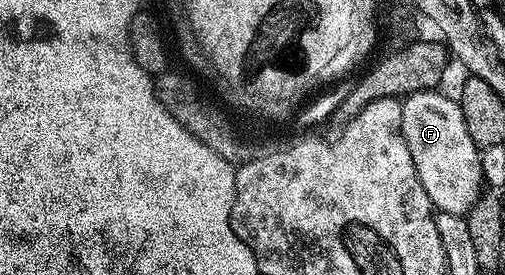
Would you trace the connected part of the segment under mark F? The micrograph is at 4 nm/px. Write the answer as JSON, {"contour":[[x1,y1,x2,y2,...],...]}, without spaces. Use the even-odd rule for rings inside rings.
{"contour":[[437,90,406,96,402,100,402,138,435,209,457,216,469,212,483,191,484,181,482,156,472,138,468,138,461,103,446,98]]}

